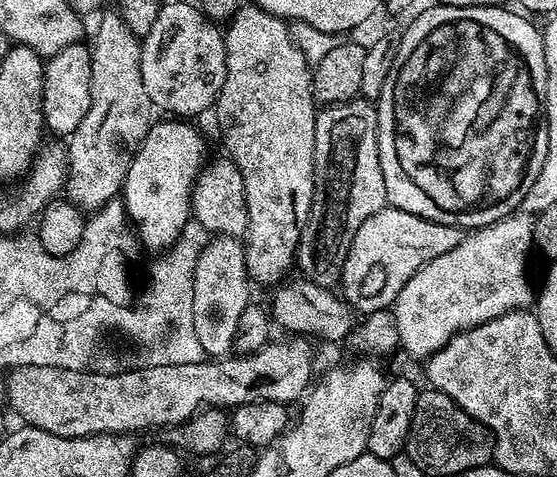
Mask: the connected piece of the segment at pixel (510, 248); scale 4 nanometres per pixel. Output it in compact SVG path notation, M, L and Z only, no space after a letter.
M512 214L504 220L468 231L463 240L453 246L453 250L423 264L421 270L417 270L417 274L413 274L409 282L405 282L393 305L399 335L398 347L402 350L404 348L413 359L423 362L428 356L441 350L441 346L449 343L457 333L489 322L506 312L526 309L533 300L533 284L531 288L527 281L527 251L532 251L534 238L534 219L527 214Z

